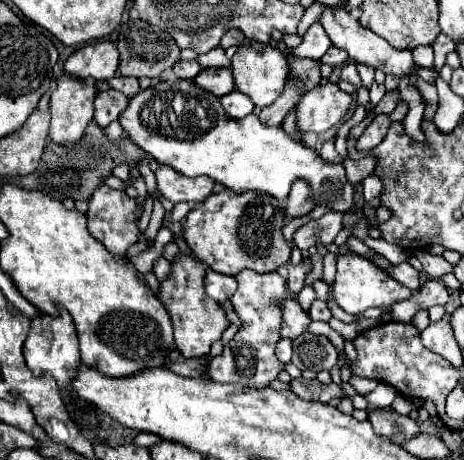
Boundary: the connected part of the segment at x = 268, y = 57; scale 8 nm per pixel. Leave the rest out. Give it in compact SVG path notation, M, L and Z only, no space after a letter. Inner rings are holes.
M244 43L238 47L236 55L232 57L232 71L234 71L236 89L248 95L254 101L254 105L266 107L278 99L278 95L282 93L282 87L286 85L288 61L280 53L280 49L274 49L262 43Z

